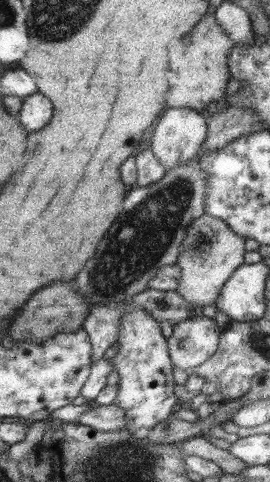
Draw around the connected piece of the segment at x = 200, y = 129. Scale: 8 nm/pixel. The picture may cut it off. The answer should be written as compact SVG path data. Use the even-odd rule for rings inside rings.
M170 109L150 139L150 148L166 171L190 161L198 154L209 135L208 120L192 109Z

